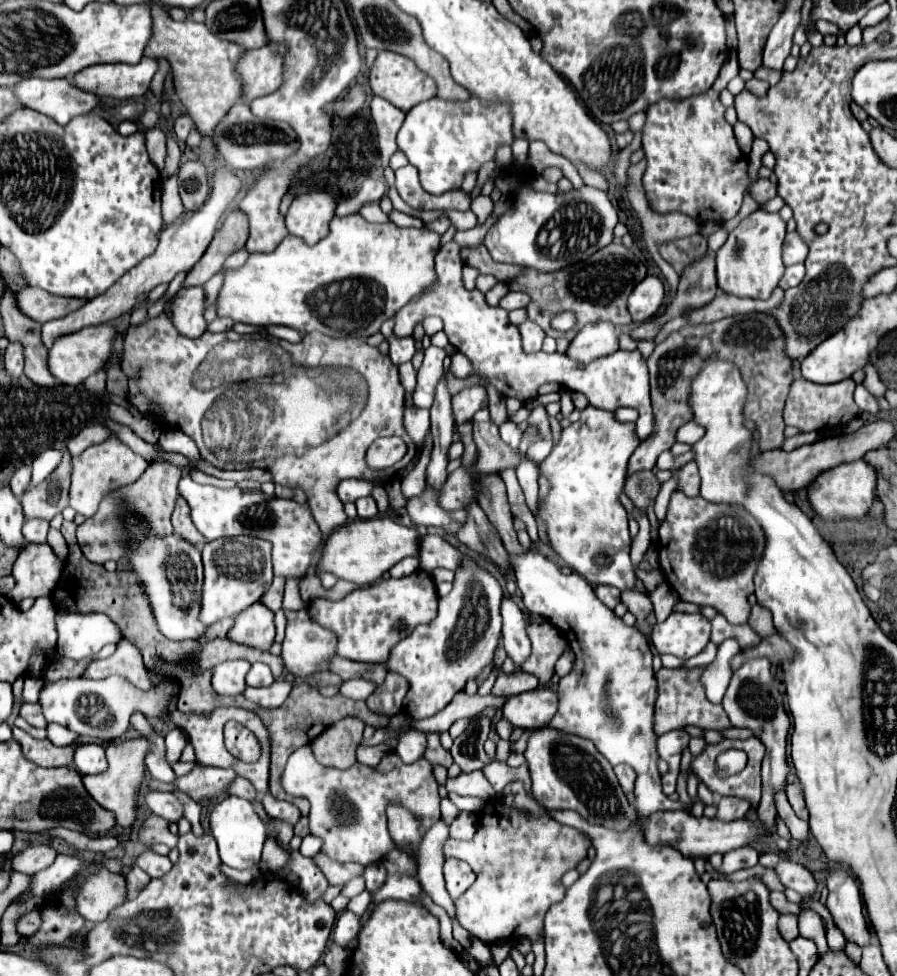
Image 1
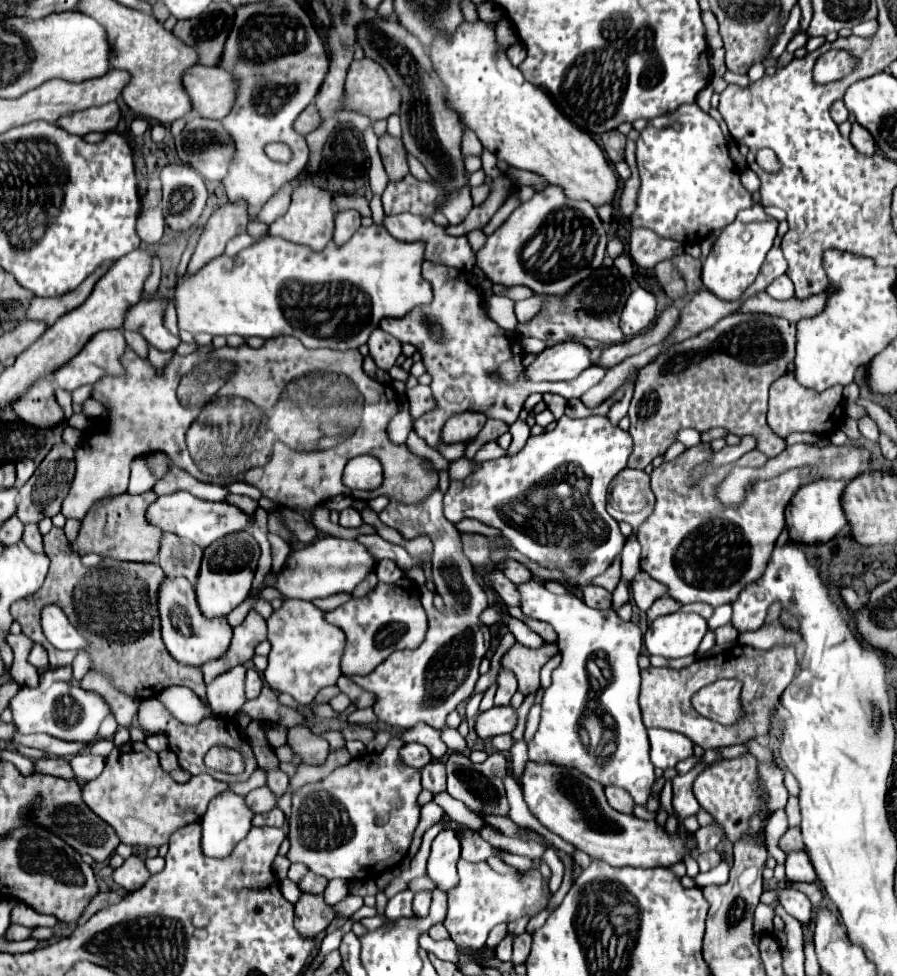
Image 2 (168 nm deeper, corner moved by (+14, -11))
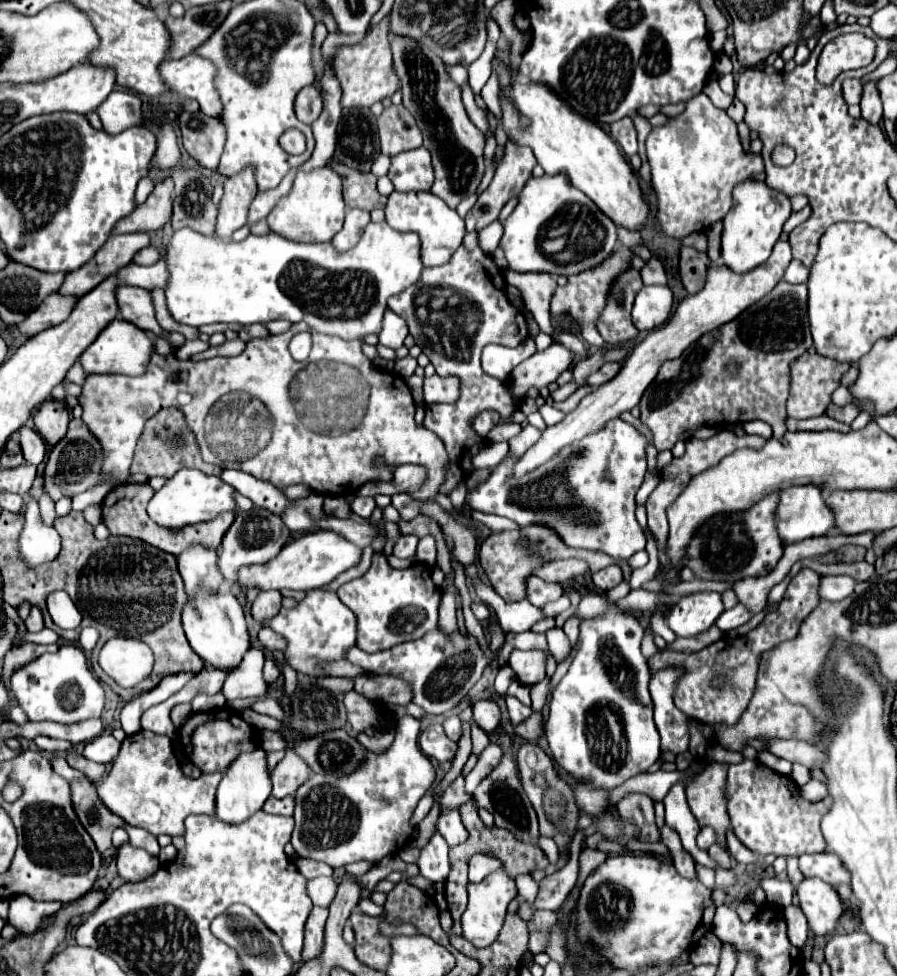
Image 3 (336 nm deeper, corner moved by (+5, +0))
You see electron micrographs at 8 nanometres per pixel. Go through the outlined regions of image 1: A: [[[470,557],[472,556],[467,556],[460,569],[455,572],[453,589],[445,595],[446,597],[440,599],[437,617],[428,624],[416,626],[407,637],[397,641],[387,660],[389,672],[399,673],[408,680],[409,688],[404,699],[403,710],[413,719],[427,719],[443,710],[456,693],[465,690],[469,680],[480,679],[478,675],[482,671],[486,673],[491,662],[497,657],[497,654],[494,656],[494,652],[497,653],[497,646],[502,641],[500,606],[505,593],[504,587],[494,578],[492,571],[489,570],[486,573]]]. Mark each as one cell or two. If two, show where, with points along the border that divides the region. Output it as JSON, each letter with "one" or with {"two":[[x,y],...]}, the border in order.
{"A":"one"}

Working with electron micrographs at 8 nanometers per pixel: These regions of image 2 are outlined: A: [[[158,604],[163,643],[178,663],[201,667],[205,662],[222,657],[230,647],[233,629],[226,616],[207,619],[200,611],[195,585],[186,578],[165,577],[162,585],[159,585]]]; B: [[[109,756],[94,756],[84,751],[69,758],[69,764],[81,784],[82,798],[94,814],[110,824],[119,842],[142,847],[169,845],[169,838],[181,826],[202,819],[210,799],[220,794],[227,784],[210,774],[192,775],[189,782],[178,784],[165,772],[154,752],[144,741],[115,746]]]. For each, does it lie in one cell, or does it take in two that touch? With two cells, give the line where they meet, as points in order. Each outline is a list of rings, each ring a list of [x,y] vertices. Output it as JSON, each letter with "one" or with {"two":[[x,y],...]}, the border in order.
{"A":"one","B":{"two":[[106,757],[101,772],[81,785]]}}

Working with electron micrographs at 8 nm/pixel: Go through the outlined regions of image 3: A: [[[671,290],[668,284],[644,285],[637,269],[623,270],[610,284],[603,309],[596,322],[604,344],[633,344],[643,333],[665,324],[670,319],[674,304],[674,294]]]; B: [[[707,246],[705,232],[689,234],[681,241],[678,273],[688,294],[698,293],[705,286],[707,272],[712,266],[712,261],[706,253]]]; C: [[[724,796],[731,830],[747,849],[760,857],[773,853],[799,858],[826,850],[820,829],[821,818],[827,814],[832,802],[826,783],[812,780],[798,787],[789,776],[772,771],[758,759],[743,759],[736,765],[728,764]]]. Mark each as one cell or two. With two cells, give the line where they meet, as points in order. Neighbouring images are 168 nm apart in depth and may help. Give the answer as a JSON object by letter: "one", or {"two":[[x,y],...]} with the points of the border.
{"A":{"two":[[644,285],[636,293],[631,308],[632,324],[641,334]]},"B":{"two":[[681,245],[693,246],[705,251]]},"C":{"two":[[800,787],[800,794],[806,800],[815,801],[828,796]]}}

